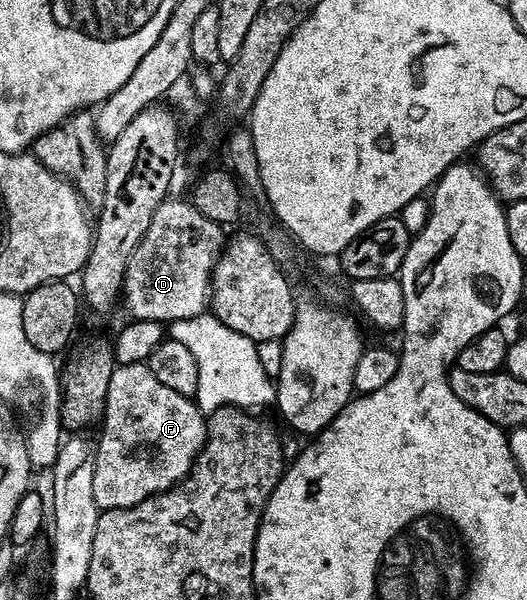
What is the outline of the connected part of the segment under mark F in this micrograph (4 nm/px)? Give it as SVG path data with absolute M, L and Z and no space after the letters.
M148 362L135 365L114 366L107 389L105 414L100 420L101 439L96 440L95 457L95 501L102 511L134 507L143 500L157 495L160 491L170 491L188 475L197 460L197 454L205 444L206 416L188 395L167 389L155 373L151 373Z

